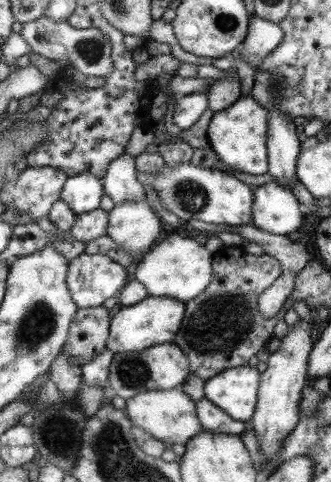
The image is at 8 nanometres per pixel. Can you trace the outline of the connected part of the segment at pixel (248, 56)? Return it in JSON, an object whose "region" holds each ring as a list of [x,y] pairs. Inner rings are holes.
{"region":[[[252,16],[249,21],[249,35],[240,47],[240,59],[256,68],[259,63],[284,39],[284,32],[279,24]]]}

